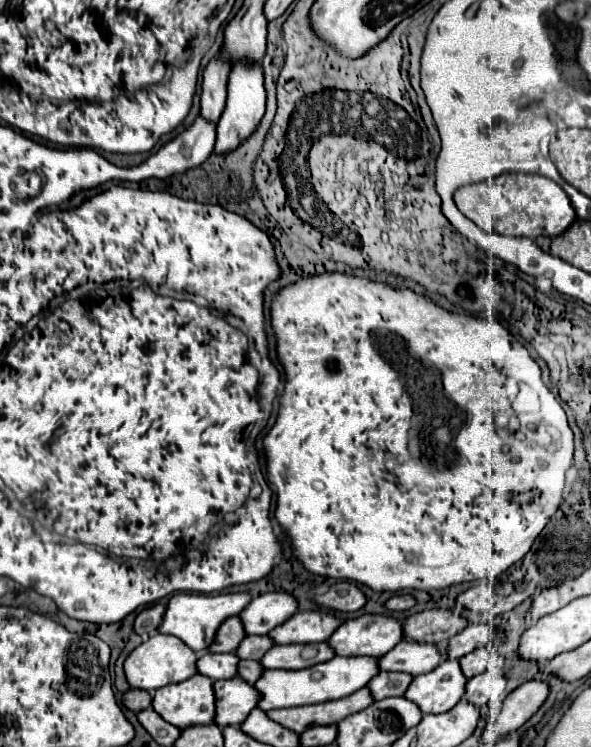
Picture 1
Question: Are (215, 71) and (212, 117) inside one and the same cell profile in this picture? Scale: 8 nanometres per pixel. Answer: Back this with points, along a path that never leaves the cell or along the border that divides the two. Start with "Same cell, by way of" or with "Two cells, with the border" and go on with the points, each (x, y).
Same cell, by way of (216, 105)

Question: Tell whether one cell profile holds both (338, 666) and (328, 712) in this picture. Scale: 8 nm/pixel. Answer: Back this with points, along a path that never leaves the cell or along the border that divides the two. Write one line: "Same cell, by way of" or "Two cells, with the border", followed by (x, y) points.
Two cells, with the border (274, 709), (295, 708), (305, 705), (323, 704), (327, 701), (342, 700), (343, 697), (351, 696), (351, 693), (355, 693), (355, 691), (367, 686)

